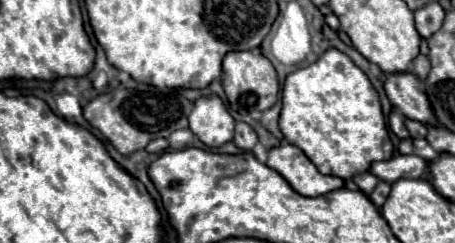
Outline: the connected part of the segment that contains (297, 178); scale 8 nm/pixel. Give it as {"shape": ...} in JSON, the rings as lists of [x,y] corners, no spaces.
{"shape":[[[292,143],[272,147],[268,151],[266,165],[278,171],[290,183],[290,187],[304,197],[318,197],[344,187],[340,177],[322,175],[316,165],[302,153],[302,149]]]}

